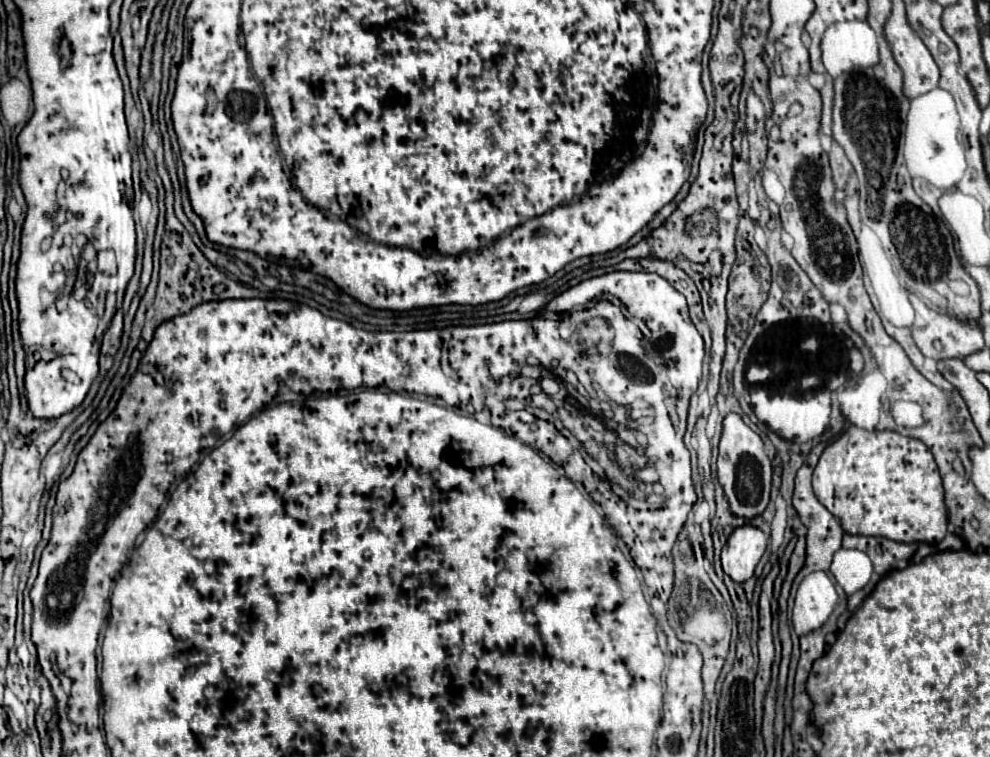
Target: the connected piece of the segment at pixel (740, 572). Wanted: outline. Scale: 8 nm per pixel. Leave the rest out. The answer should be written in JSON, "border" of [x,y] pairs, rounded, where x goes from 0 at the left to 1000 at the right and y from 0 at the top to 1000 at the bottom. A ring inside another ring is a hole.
{"border":[[[751,694],[742,699],[728,728],[728,744],[732,760],[736,760],[742,770],[757,768],[769,733],[773,731],[773,723],[775,709],[765,696]]]}

